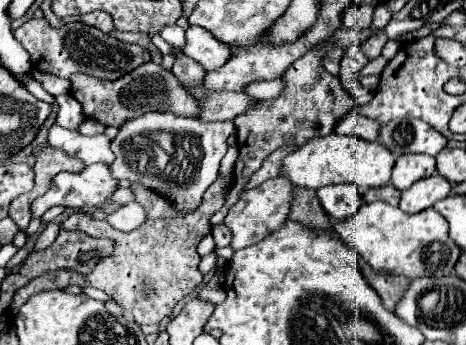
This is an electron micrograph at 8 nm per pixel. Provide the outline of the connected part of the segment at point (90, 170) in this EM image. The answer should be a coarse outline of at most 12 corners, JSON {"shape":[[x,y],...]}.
{"shape":[[106,164],[60,172],[32,204],[32,220],[48,208],[98,206],[106,214],[118,180]]}

